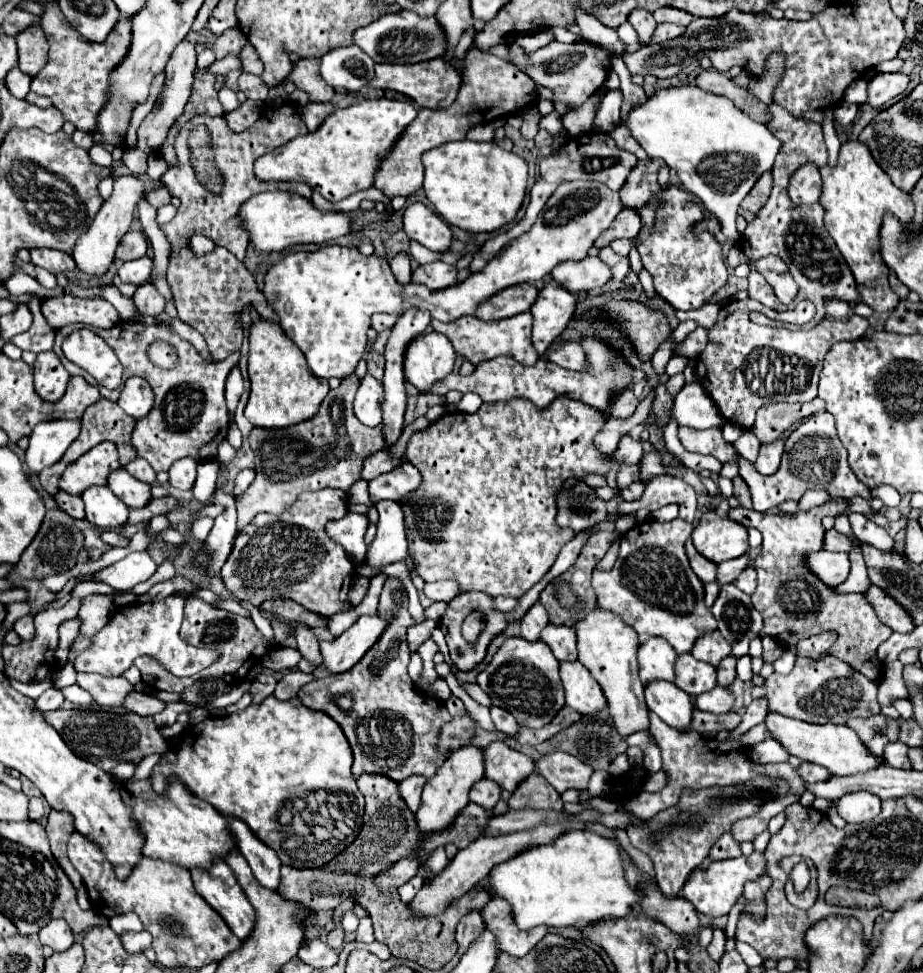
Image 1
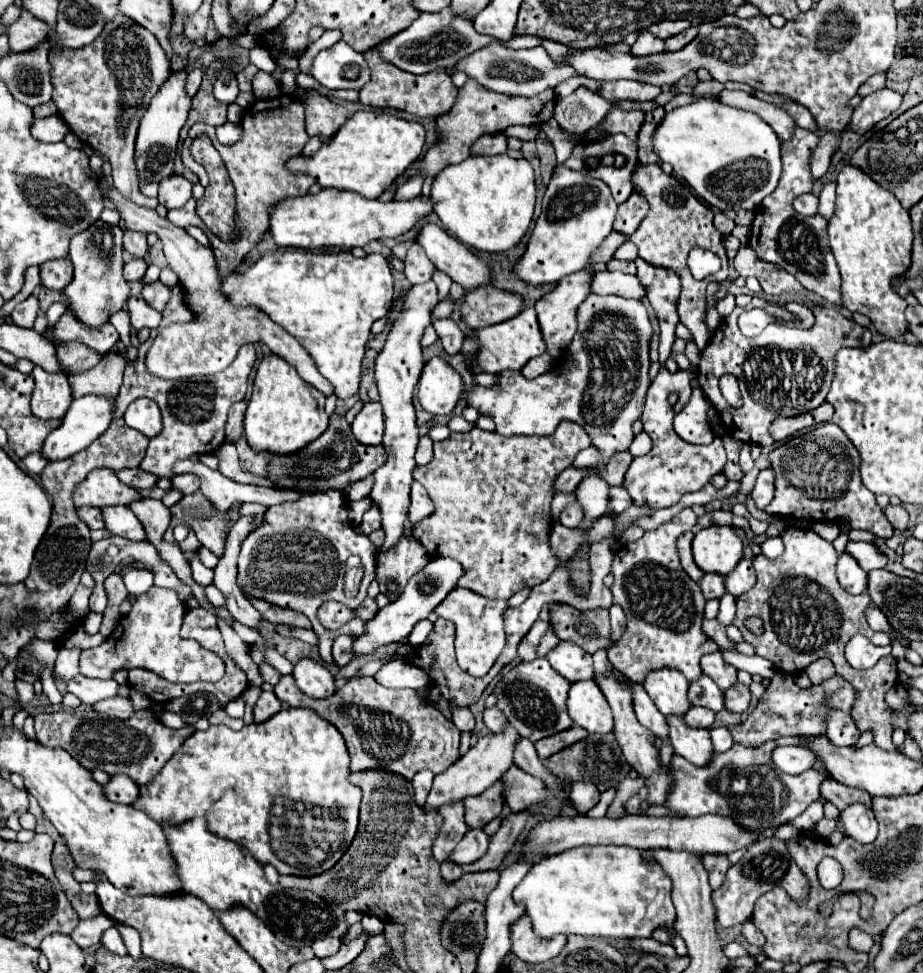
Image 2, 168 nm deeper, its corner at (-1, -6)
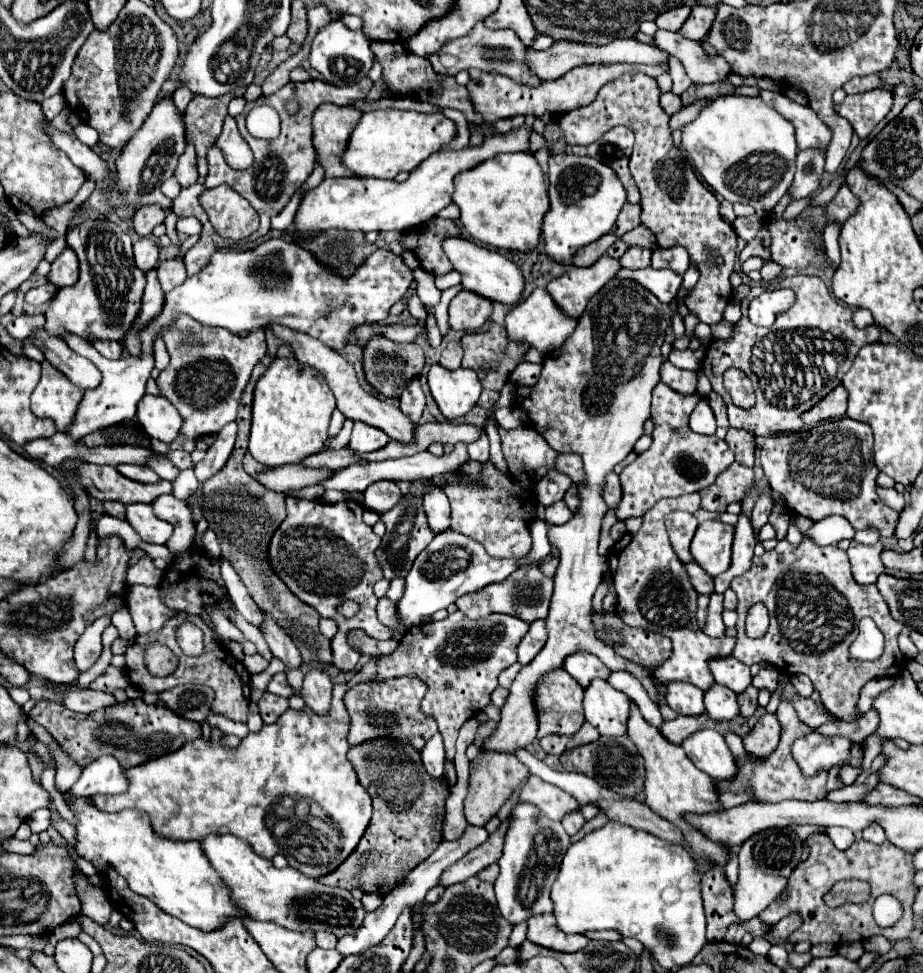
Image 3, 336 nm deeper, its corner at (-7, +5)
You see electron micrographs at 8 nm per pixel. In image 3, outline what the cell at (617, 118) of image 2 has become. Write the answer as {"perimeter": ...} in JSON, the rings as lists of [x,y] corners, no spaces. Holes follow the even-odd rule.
{"perimeter":[[[628,72],[612,82],[608,82],[596,96],[596,100],[590,106],[572,110],[568,114],[562,114],[558,124],[564,130],[566,142],[568,144],[592,144],[596,140],[600,140],[600,130],[610,130],[616,124],[628,126],[634,130],[636,134],[636,144],[634,144],[634,152],[630,158],[630,172],[640,188],[642,194],[642,224],[646,228],[650,228],[658,240],[660,248],[672,248],[672,246],[684,246],[692,258],[692,266],[696,266],[700,270],[700,280],[698,284],[692,288],[692,292],[686,298],[686,306],[690,312],[694,312],[700,322],[704,324],[716,324],[722,320],[724,316],[724,308],[732,298],[732,286],[730,286],[730,272],[734,270],[734,254],[736,254],[736,238],[734,238],[734,230],[732,226],[722,220],[720,216],[720,202],[716,200],[716,196],[698,180],[698,176],[692,170],[692,164],[680,154],[680,150],[674,146],[672,136],[670,136],[670,116],[662,110],[660,106],[660,90],[654,78],[642,74],[642,72]],[[722,256],[722,264],[716,264],[712,258]]]}

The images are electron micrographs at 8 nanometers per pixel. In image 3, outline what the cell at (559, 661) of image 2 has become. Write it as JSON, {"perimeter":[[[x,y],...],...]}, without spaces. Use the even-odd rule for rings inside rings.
{"perimeter":[[[576,652],[576,654],[568,656],[568,660],[564,662],[564,670],[568,674],[572,674],[574,680],[582,688],[588,688],[588,684],[594,678],[608,680],[608,676],[610,676],[610,670],[594,654],[588,654],[588,652]]]}

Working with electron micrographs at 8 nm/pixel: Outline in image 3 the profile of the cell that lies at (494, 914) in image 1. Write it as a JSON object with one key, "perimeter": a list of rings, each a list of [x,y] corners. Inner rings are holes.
{"perimeter":[[[554,914],[532,916],[528,920],[528,940],[558,952],[578,952],[588,946],[588,938],[582,934],[564,934],[556,924]]]}

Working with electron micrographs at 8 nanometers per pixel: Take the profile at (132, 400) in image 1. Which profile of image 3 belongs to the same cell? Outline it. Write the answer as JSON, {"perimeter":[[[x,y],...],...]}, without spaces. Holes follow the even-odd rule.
{"perimeter":[[[146,394],[138,404],[138,420],[144,432],[150,438],[162,440],[166,444],[174,442],[180,436],[182,416],[164,396],[150,396]]]}

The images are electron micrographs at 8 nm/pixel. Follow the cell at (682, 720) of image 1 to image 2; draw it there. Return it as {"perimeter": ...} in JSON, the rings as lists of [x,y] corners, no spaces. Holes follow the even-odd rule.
{"perimeter":[[[666,715],[666,721],[674,751],[694,765],[706,765],[714,753],[708,729],[686,727],[684,715]]]}

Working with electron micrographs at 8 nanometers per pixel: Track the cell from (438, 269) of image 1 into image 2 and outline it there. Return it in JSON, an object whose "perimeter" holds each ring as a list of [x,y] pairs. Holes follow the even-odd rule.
{"perimeter":[[[430,279],[426,283],[410,287],[404,303],[404,311],[394,321],[384,349],[376,357],[376,381],[380,391],[380,403],[384,407],[384,439],[382,447],[386,451],[386,463],[374,471],[374,487],[370,499],[378,505],[382,515],[382,529],[386,539],[380,551],[388,551],[396,547],[396,543],[404,537],[404,521],[410,505],[410,485],[412,485],[412,471],[416,467],[414,451],[418,443],[418,427],[416,427],[416,413],[412,405],[412,393],[418,383],[420,371],[424,367],[422,359],[422,335],[424,329],[430,325],[432,311],[438,305],[438,289],[436,283]]]}

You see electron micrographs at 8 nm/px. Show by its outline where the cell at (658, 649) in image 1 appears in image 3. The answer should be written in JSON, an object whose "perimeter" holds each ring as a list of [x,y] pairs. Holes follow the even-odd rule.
{"perimeter":[[[666,682],[668,704],[680,716],[700,716],[704,714],[704,692],[686,682]]]}

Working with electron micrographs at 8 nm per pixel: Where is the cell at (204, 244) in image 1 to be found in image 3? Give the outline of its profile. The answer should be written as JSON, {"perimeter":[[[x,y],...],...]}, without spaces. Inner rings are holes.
{"perimeter":[[[178,218],[178,224],[176,224],[176,230],[180,234],[200,234],[202,230],[202,224],[196,220],[196,218]]]}

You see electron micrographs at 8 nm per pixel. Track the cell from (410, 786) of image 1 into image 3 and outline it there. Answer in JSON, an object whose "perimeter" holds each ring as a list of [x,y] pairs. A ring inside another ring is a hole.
{"perimeter":[[[434,734],[426,746],[422,748],[422,762],[426,772],[432,778],[442,778],[444,776],[444,764],[446,764],[446,756],[444,756],[444,744],[442,744],[442,736]]]}

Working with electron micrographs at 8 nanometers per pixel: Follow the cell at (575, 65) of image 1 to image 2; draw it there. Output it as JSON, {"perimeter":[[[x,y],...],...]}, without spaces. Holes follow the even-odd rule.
{"perimeter":[[[490,43],[470,55],[466,59],[460,59],[456,63],[456,69],[462,69],[468,77],[476,79],[480,85],[506,93],[506,95],[524,95],[524,97],[534,97],[546,89],[554,89],[558,83],[570,79],[570,77],[582,77],[576,71],[570,71],[566,63],[554,63],[550,55],[546,55],[544,47],[532,47],[532,49],[508,49],[500,43]]]}

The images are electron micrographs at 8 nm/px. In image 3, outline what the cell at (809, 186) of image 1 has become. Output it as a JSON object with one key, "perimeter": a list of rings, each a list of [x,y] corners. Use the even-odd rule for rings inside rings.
{"perimeter":[[[810,198],[790,202],[790,204],[786,206],[786,210],[784,210],[784,218],[796,218],[796,216],[798,216],[806,206],[808,206],[808,202],[810,202]]]}

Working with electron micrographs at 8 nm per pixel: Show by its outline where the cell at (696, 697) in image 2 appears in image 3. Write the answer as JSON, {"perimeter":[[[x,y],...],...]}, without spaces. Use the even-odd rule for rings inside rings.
{"perimeter":[[[714,684],[706,694],[704,694],[704,706],[706,706],[706,714],[712,720],[734,720],[740,712],[738,712],[738,702],[734,692],[730,692],[728,688]]]}

